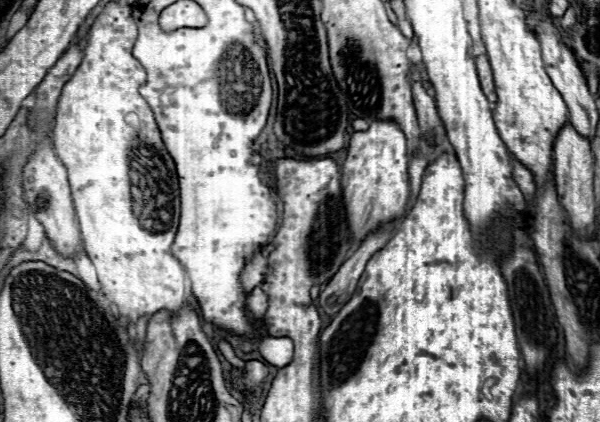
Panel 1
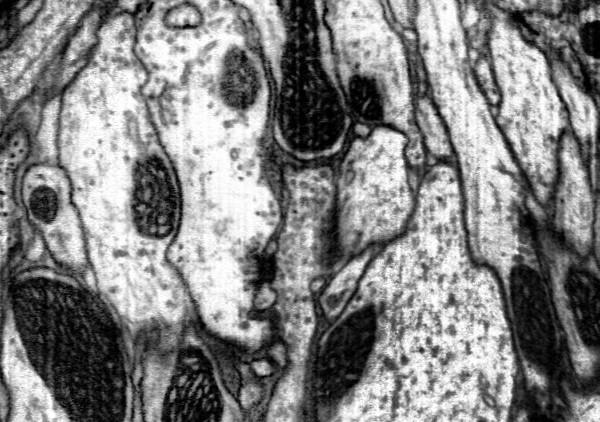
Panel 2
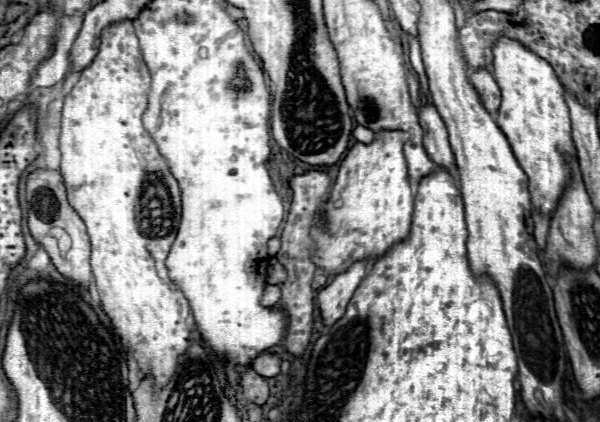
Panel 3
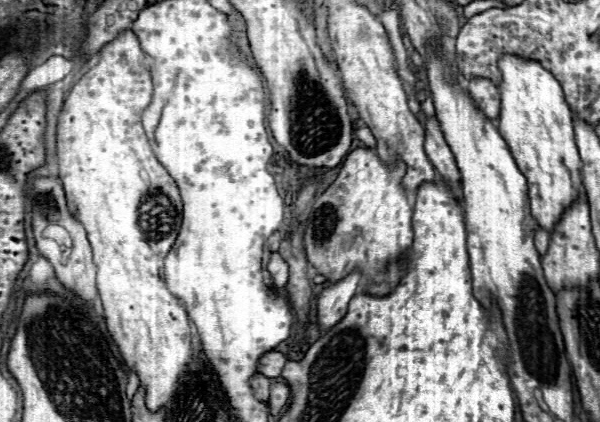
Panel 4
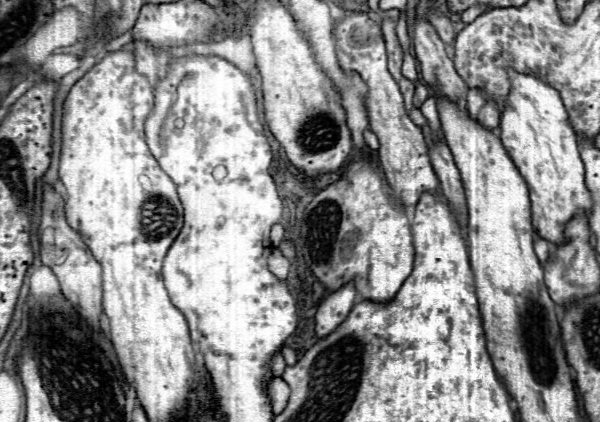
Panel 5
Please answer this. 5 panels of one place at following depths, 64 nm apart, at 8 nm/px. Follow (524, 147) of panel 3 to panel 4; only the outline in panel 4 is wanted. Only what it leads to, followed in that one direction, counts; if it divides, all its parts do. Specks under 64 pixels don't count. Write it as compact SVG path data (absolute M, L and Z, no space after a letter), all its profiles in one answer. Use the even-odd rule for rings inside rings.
M502 54L498 68L502 74L498 130L508 142L518 168L528 178L532 216L542 228L552 232L562 212L580 194L584 194L580 174L582 162L574 142L572 112L564 100L558 80L554 80L552 72L542 68L538 60L522 58L518 54Z

